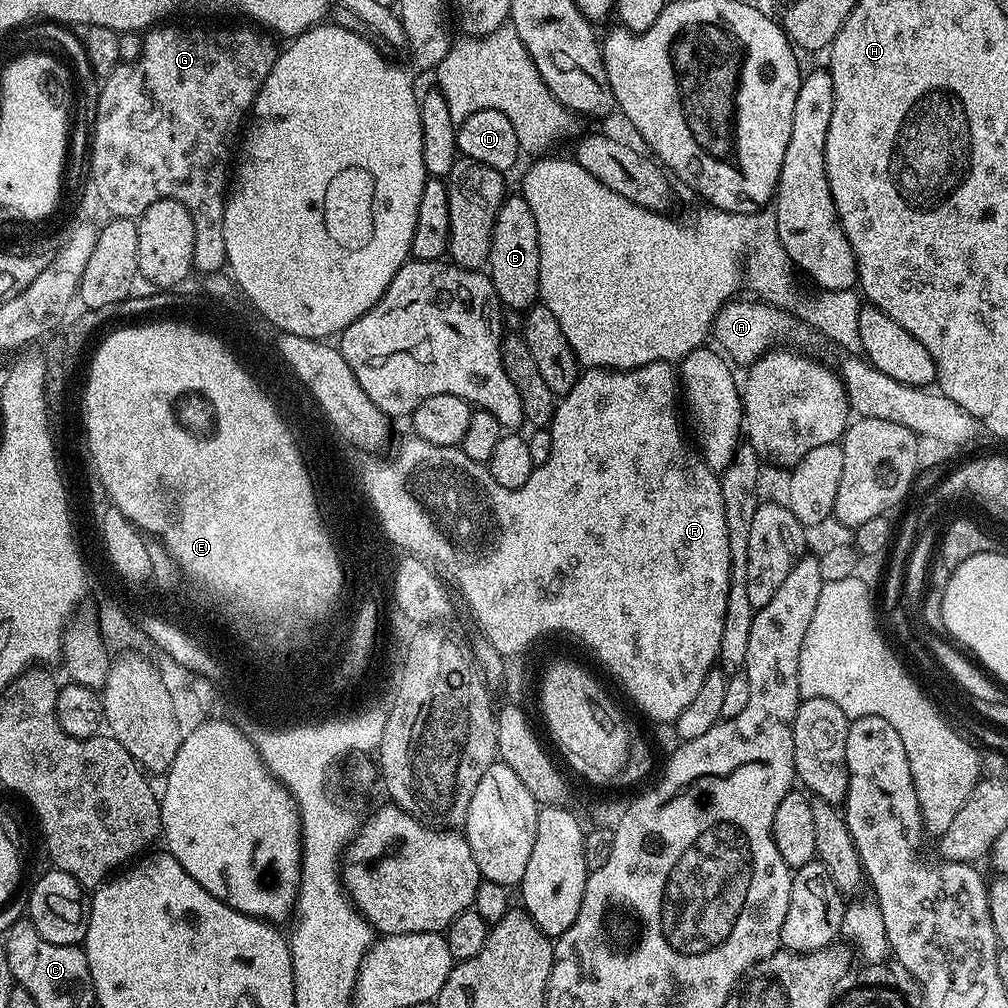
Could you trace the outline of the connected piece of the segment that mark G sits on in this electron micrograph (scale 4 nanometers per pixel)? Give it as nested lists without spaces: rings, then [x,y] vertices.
[[[156,26],[151,30],[143,33],[143,48],[141,50],[140,57],[136,61],[126,61],[120,63],[113,72],[108,76],[103,77],[102,83],[98,88],[98,95],[96,100],[96,129],[92,132],[92,160],[90,159],[90,167],[96,172],[96,189],[94,190],[94,196],[97,196],[104,204],[137,204],[137,206],[143,206],[145,204],[153,204],[159,200],[177,200],[182,202],[186,206],[186,210],[190,210],[190,218],[194,218],[194,262],[192,263],[193,269],[200,274],[211,274],[221,271],[228,263],[228,255],[226,254],[226,230],[224,229],[224,206],[226,203],[226,197],[230,191],[230,160],[228,164],[228,151],[232,148],[232,143],[237,140],[242,132],[242,125],[245,123],[246,117],[251,113],[252,104],[256,100],[256,95],[259,94],[260,88],[266,82],[266,78],[270,74],[270,70],[274,66],[276,57],[278,55],[278,47],[271,40],[271,35],[265,34],[263,31],[255,32],[252,28],[164,28],[168,26]]]

